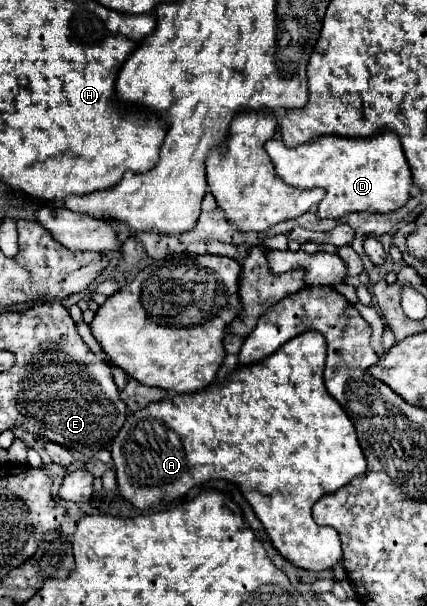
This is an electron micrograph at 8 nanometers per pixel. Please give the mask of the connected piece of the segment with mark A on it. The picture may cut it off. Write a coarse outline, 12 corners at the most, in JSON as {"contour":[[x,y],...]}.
{"contour":[[316,330],[128,416],[136,508],[242,486],[274,548],[330,570],[312,506],[366,472]]}

